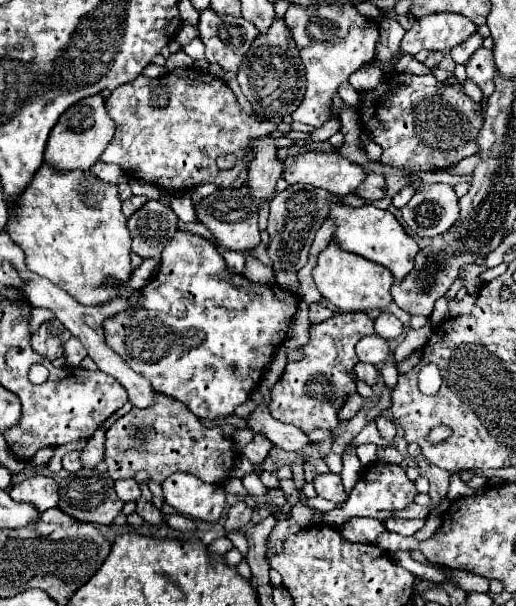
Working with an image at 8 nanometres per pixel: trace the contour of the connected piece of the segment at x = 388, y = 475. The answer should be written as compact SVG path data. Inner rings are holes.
M373 463L369 465L369 469L361 473L357 485L349 493L349 499L343 503L343 507L335 507L333 511L323 513L323 523L339 529L343 523L347 523L353 517L373 517L373 519L385 521L391 517L393 509L403 509L411 505L415 495L417 495L417 489L413 481L409 481L409 477L405 475L403 467L389 465L389 463ZM365 495L367 495L367 503L365 503Z

